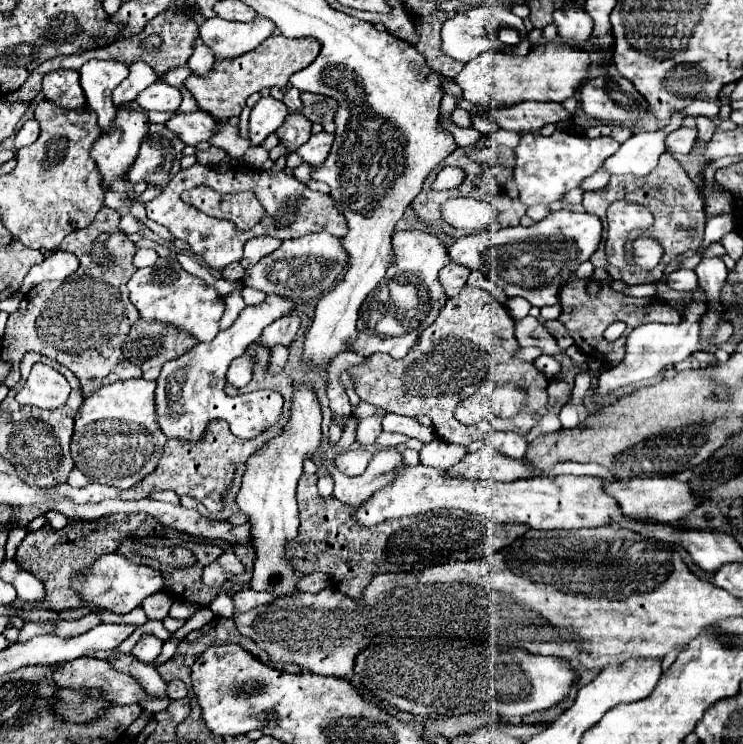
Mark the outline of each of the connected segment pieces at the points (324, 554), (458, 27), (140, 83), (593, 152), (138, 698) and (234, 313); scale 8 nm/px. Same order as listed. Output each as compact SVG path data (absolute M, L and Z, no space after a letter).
M302 475L296 489L296 501L300 511L300 527L298 535L288 545L288 559L300 569L302 575L310 575L312 571L324 571L332 577L334 587L342 593L346 593L352 599L362 597L362 589L368 585L368 581L376 573L388 573L388 571L422 571L430 565L446 563L450 559L458 561L472 561L482 559L486 555L492 555L494 551L500 551L502 547L514 543L518 537L522 537L528 531L528 525L512 523L504 525L480 515L472 515L460 509L444 509L444 511L430 511L414 517L400 517L392 521L384 521L376 527L364 527L354 521L354 507L340 503L334 497L322 497L316 489L316 475Z
M472 7L464 13L456 13L452 19L446 19L446 23L442 25L442 31L440 31L442 51L444 51L444 55L448 55L456 61L468 63L472 57L500 47L500 41L494 33L496 27L516 27L516 29L524 31L522 19L516 17L514 13L510 13L508 7Z
M136 61L130 65L130 75L114 89L114 105L120 105L120 101L134 101L140 91L144 91L148 85L156 83L158 75L154 67L150 67L146 61Z
M554 131L550 137L540 133L524 133L520 145L516 147L516 185L520 201L524 205L552 203L562 199L570 189L578 187L586 177L590 177L602 163L618 151L620 143L612 137L590 139L586 135L574 135L568 131Z
M80 657L76 661L70 661L70 663L60 663L56 665L56 671L54 671L54 679L60 687L70 687L70 689L98 689L102 691L102 695L116 703L116 705L130 705L130 703L138 703L142 705L142 709L146 713L160 713L164 711L172 699L170 697L154 697L154 695L148 695L142 685L132 679L130 675L126 673L120 673L116 669L112 669L112 665L108 661L100 661L100 659L88 659L88 657Z
M238 289L236 293L232 293L230 297L226 297L224 303L226 303L226 311L224 311L222 319L220 319L220 331L222 331L222 329L228 329L228 327L236 321L236 317L240 315L240 311L246 307L246 305L244 305L244 299L242 299L242 295L240 295L240 289Z

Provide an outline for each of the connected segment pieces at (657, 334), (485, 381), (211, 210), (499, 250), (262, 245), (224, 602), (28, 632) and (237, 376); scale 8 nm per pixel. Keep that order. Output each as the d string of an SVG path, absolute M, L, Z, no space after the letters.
M692 299L692 301L684 303L684 311L680 313L678 323L670 323L670 325L648 323L648 325L640 325L640 327L632 329L626 337L626 357L616 367L610 367L600 375L600 387L594 395L594 403L600 405L602 399L620 385L630 385L630 383L654 377L668 365L684 361L692 353L702 351L704 347L700 343L700 323L702 323L702 317L708 313L708 309L710 309L708 301Z
M470 285L462 287L456 297L446 301L436 321L424 329L418 339L420 341L416 341L404 359L392 359L378 353L348 369L356 379L354 391L362 401L396 415L428 415L434 423L436 435L458 445L470 445L484 437L484 425L462 425L454 419L454 407L462 399L472 397L482 385L504 387L504 383L516 383L530 395L522 409L530 415L546 405L548 381L532 363L514 359L514 353L518 351L514 321L490 293Z
M200 185L196 189L184 191L184 201L216 219L234 223L234 227L240 231L254 227L254 223L262 217L262 209L254 193L234 193L222 197L214 189L206 189Z
M566 209L550 213L532 227L504 227L498 231L478 231L468 237L456 239L446 247L452 263L482 271L492 283L496 283L508 297L524 297L536 307L556 305L558 289L576 267L592 257L602 239L602 223L596 215L570 213Z
M254 237L254 239L246 241L246 245L244 245L244 257L242 257L240 265L244 269L256 265L262 257L270 255L272 251L276 251L280 247L280 243L282 241L274 239L274 237Z
M225 593L218 595L208 606L216 617L232 618L232 605L229 605L229 596Z
M46 621L46 623L26 623L26 625L22 627L20 635L18 635L18 641L30 641L30 639L36 637L36 635L48 633L48 631L50 631L50 625L48 625L48 623L52 623L52 621Z
M243 354L232 361L227 374L227 385L244 387L252 379L252 359Z

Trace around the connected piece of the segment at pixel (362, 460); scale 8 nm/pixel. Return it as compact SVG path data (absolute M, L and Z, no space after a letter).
M364 449L346 451L346 453L340 453L336 457L336 467L348 477L358 477L358 475L362 475L366 471L370 459L372 459L370 451L364 451Z

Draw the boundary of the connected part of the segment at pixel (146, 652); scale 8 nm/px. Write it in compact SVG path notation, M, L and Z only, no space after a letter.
M142 635L142 639L132 649L132 655L136 655L138 661L142 661L142 663L154 663L154 659L160 655L162 645L164 645L162 639L158 639L154 635Z

